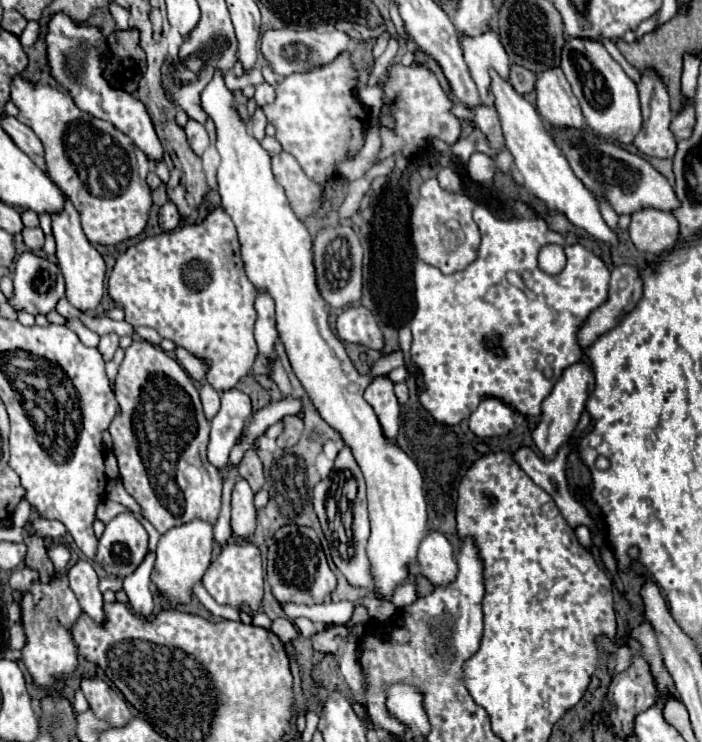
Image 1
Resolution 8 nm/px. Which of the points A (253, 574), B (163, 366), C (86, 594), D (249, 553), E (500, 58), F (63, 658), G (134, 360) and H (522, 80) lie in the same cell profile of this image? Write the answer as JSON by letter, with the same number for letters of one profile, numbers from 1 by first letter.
{"A":1,"B":2,"C":3,"D":1,"E":4,"F":5,"G":2,"H":6}

